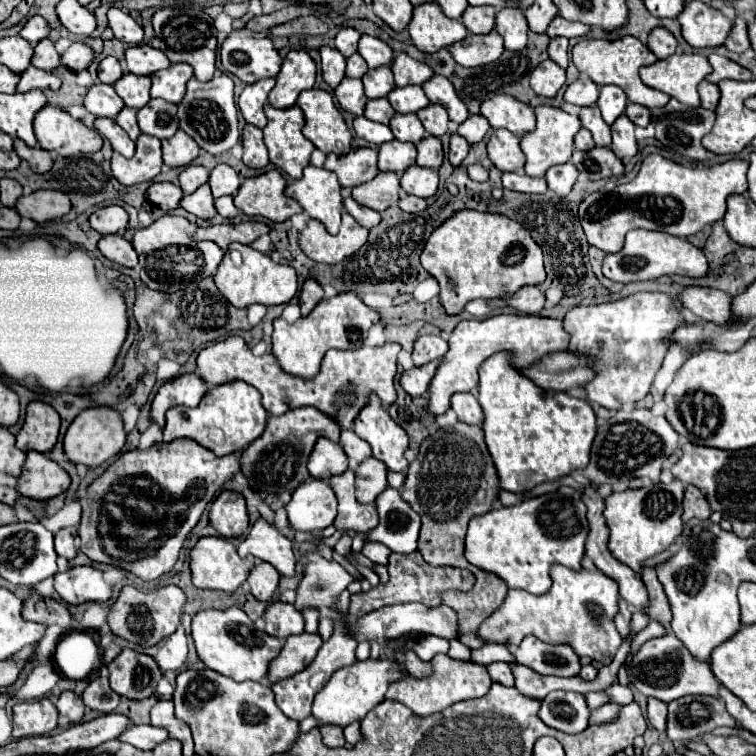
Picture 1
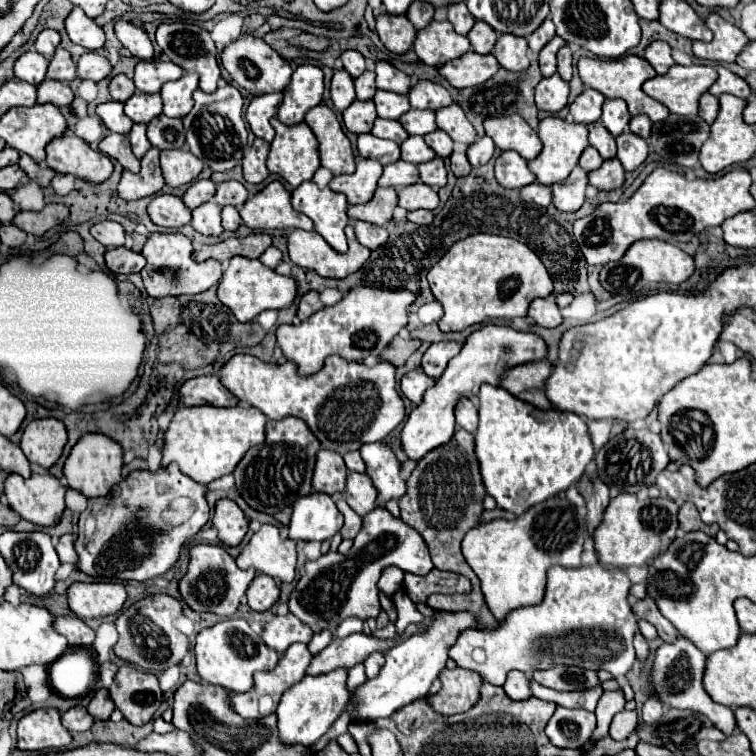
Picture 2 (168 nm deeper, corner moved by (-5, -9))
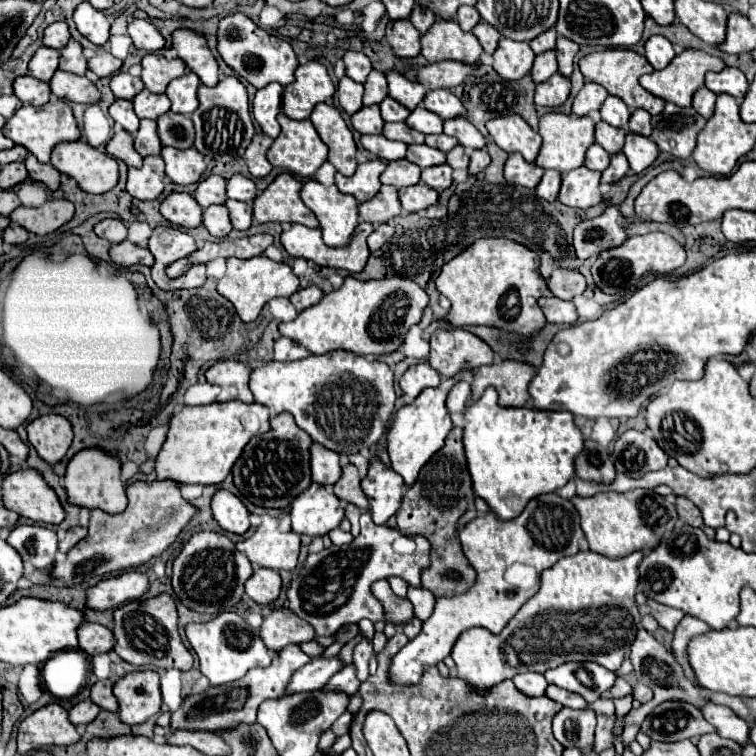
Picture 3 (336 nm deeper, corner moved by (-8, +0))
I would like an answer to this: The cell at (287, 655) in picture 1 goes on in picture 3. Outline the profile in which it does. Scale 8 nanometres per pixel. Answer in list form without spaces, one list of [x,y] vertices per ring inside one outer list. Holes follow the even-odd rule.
[[[286,645],[286,649],[282,649],[282,651],[278,651],[274,655],[274,661],[272,661],[270,667],[250,669],[242,679],[238,679],[234,683],[226,683],[226,685],[218,685],[218,687],[210,685],[202,693],[188,695],[186,701],[182,703],[182,707],[172,713],[170,731],[186,729],[186,731],[212,731],[212,733],[218,733],[218,731],[224,731],[224,729],[236,729],[242,723],[246,723],[246,725],[254,723],[258,705],[262,701],[266,701],[266,699],[282,697],[292,673],[309,661],[310,657],[306,653],[302,653],[302,649],[298,645]]]

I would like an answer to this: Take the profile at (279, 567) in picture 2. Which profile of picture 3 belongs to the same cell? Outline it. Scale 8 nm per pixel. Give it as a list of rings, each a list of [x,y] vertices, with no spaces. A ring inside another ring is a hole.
[[[262,515],[262,525],[254,535],[236,543],[236,547],[248,555],[252,565],[274,571],[292,571],[300,553],[300,535],[294,531],[282,533],[278,529],[278,519]]]

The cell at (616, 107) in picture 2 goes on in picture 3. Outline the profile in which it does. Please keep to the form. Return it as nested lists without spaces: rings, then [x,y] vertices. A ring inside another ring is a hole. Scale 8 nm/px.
[[[608,95],[600,107],[600,117],[602,117],[602,121],[610,123],[612,127],[626,127],[628,119],[630,119],[630,111],[618,97]]]

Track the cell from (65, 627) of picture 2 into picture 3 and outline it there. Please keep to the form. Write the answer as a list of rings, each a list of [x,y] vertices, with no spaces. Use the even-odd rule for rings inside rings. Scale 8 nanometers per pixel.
[[[84,623],[78,629],[78,641],[80,641],[80,649],[84,653],[88,653],[90,657],[100,655],[100,653],[108,653],[114,647],[112,631],[106,629],[104,625],[98,625],[98,623]]]

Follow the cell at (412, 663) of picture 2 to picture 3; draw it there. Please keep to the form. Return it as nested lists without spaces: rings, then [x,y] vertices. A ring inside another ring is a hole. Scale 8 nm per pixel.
[[[546,493],[532,499],[526,509],[510,521],[494,519],[492,513],[472,519],[460,531],[462,551],[476,571],[476,583],[460,597],[436,599],[434,613],[422,625],[422,631],[406,647],[402,647],[390,665],[390,679],[394,683],[418,683],[422,667],[444,661],[458,635],[470,627],[482,627],[498,635],[518,609],[538,591],[540,573],[550,569],[558,559],[580,551],[580,517],[568,499],[556,493]]]

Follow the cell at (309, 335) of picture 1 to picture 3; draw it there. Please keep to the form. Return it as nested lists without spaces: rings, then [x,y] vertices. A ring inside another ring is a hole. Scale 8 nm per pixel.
[[[346,277],[340,289],[330,291],[310,309],[298,313],[294,321],[280,323],[282,335],[310,349],[314,355],[322,355],[334,349],[352,351],[358,355],[384,355],[394,353],[412,325],[420,323],[422,313],[428,305],[428,295],[412,279],[390,277],[360,281]]]

